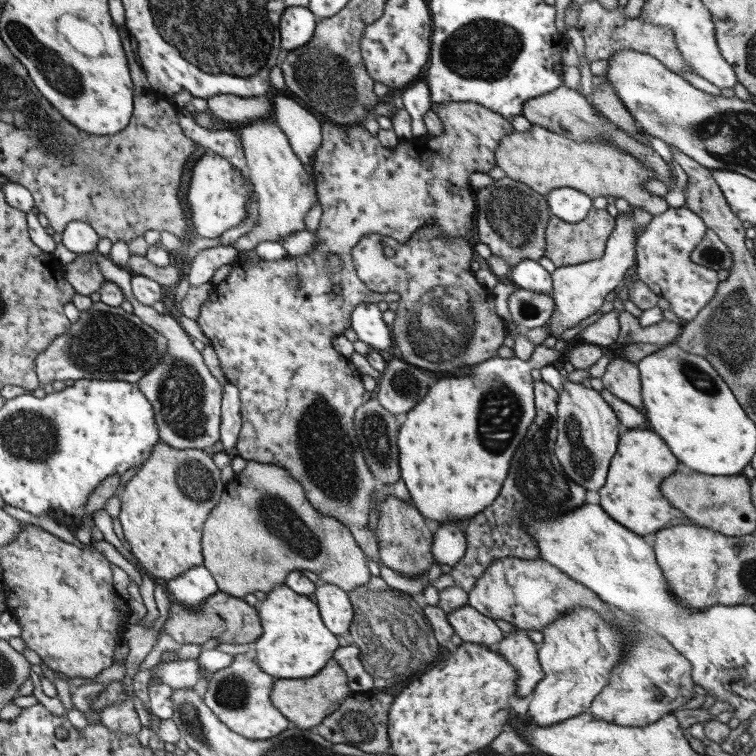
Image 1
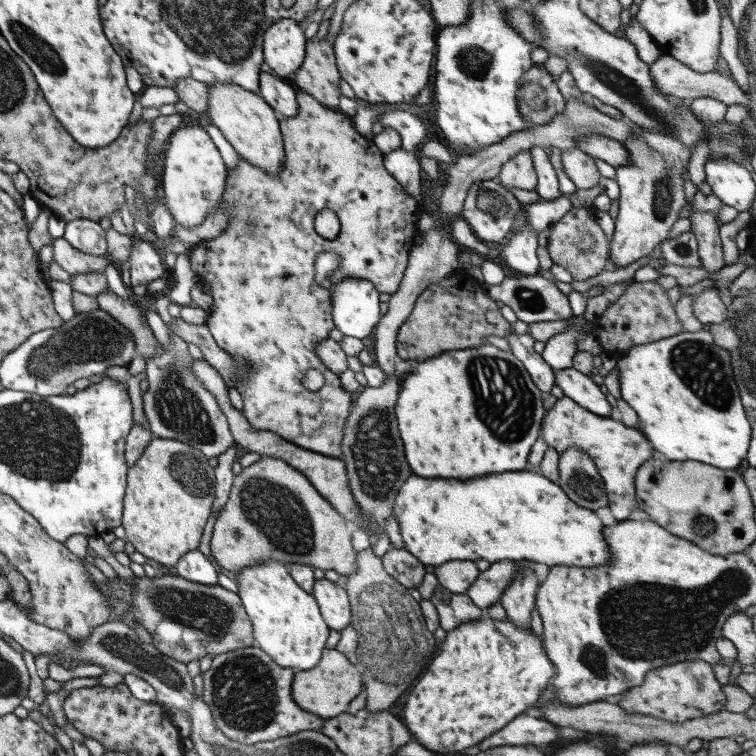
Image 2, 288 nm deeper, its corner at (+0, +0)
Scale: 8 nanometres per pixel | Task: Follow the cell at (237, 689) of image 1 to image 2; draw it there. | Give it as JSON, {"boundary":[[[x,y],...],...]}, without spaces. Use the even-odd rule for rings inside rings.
{"boundary":[[[257,646],[231,650],[227,654],[217,654],[211,660],[211,668],[201,674],[201,698],[209,704],[217,728],[227,738],[245,742],[249,746],[253,746],[255,742],[271,742],[289,734],[297,734],[301,730],[319,732],[323,720],[297,708],[289,696],[293,676],[293,670],[281,668],[275,662],[267,660],[265,652]],[[267,706],[271,706],[271,710],[267,710]]]}

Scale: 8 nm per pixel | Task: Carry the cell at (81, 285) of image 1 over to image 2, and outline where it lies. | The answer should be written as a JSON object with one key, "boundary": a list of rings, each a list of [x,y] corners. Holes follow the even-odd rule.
{"boundary":[[[65,238],[53,240],[53,262],[59,264],[69,276],[103,274],[109,268],[109,264],[115,264],[109,256],[83,254],[81,250],[73,248]]]}

